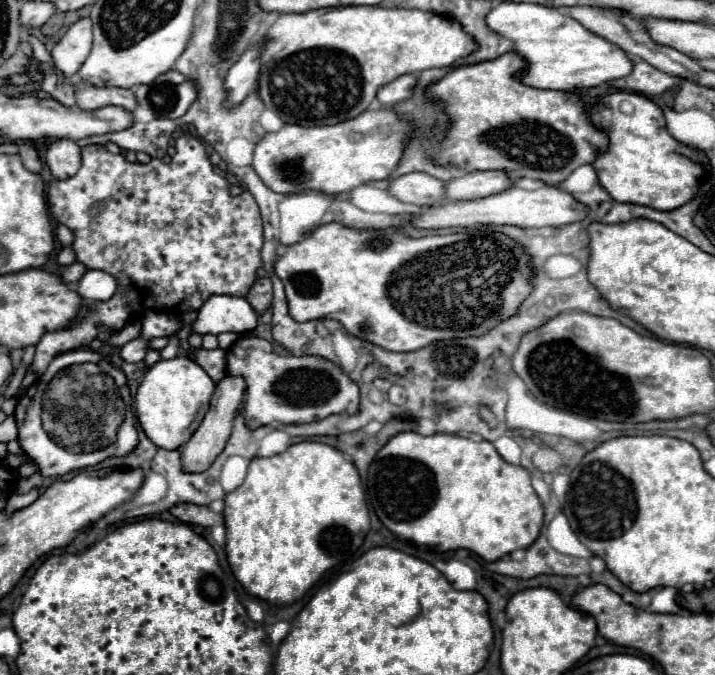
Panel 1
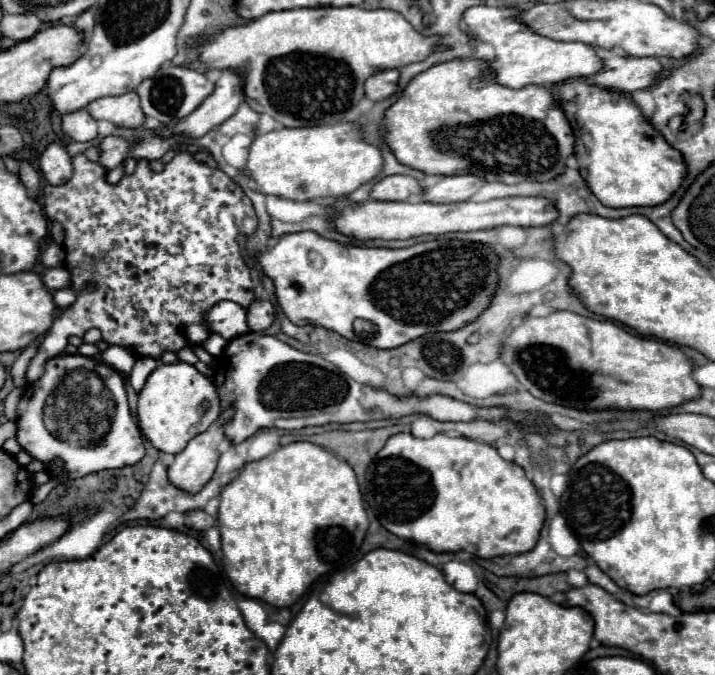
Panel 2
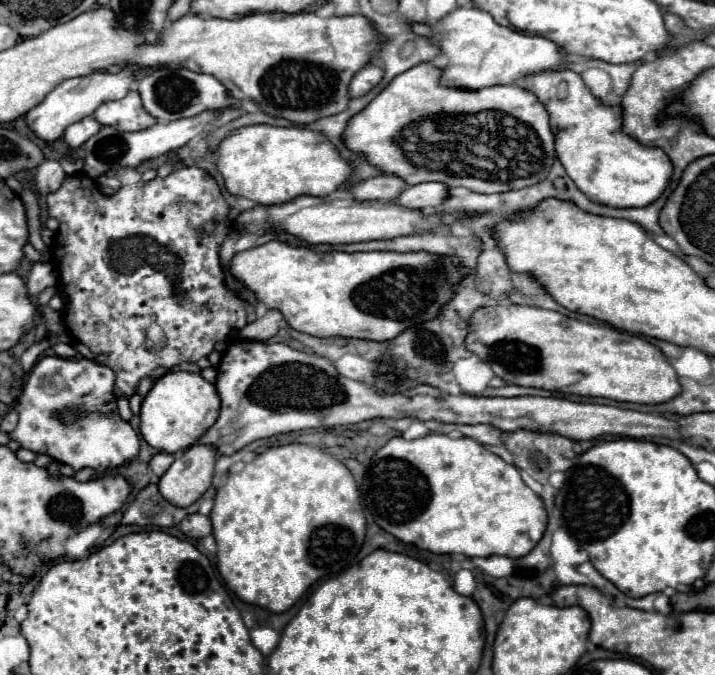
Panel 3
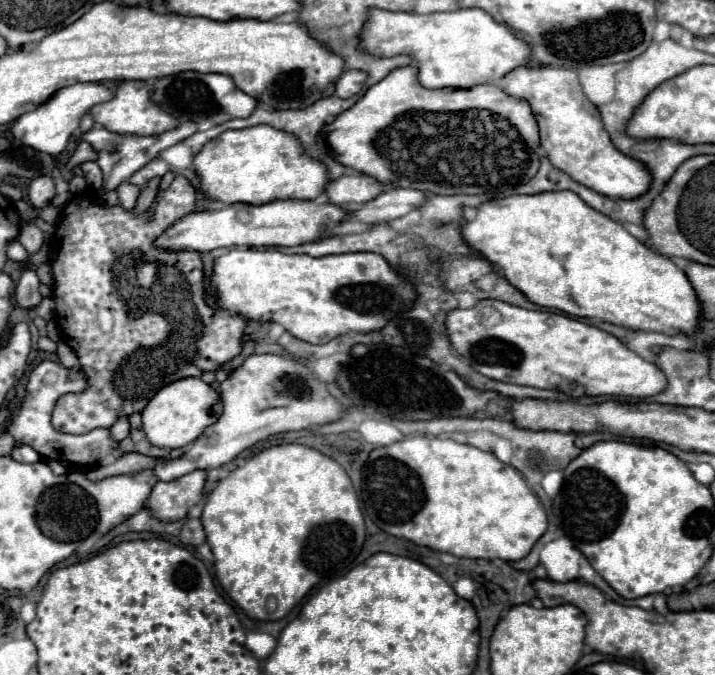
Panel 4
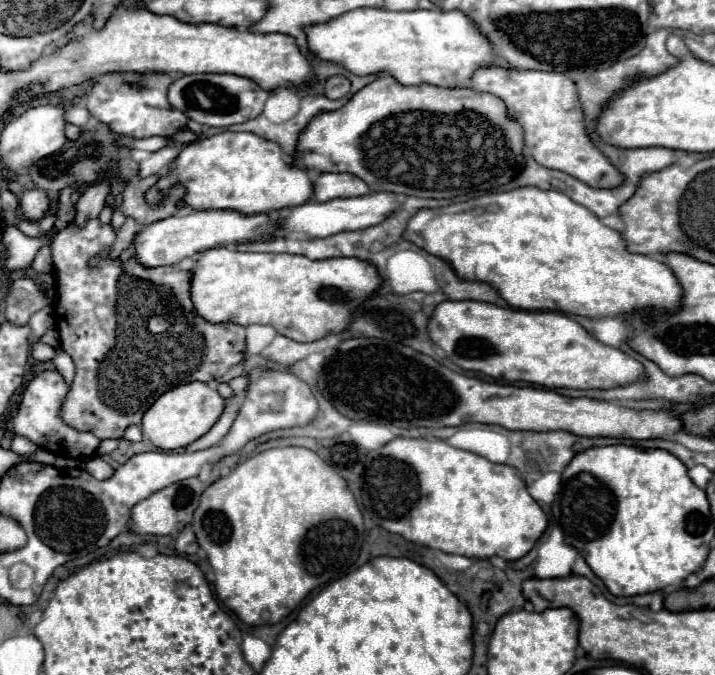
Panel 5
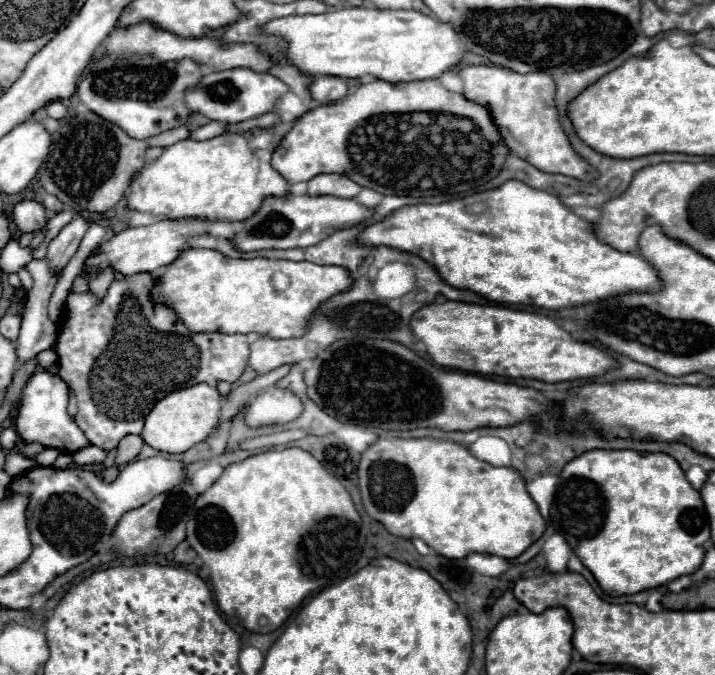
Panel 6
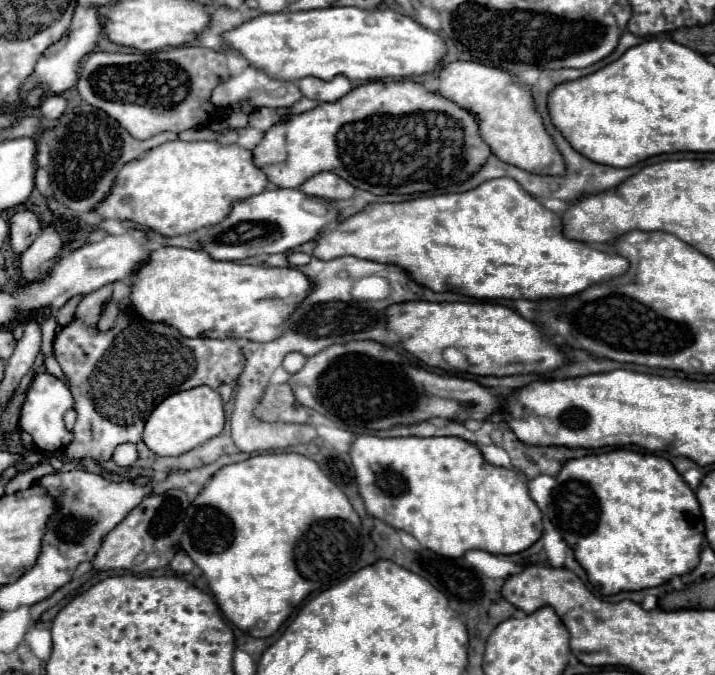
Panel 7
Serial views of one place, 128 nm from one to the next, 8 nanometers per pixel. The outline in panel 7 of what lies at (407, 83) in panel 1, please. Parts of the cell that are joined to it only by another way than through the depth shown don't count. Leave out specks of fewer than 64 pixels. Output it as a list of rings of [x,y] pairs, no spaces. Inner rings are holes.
[[[336,76],[334,80],[320,80],[320,78],[302,78],[300,90],[306,98],[318,100],[318,102],[334,102],[348,94],[354,88],[354,84],[346,76]]]

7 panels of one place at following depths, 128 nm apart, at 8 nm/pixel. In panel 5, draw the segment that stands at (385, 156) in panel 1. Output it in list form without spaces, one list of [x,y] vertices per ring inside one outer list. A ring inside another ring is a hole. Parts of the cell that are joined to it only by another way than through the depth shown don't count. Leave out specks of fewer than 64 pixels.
[[[230,130],[186,144],[172,160],[172,166],[146,190],[144,198],[150,206],[160,206],[164,196],[178,184],[186,190],[178,202],[180,206],[190,206],[194,210],[234,210],[244,216],[292,208],[304,204],[304,200],[310,200],[312,196],[308,172],[290,166],[290,158],[284,156],[274,142],[262,140],[250,132]]]

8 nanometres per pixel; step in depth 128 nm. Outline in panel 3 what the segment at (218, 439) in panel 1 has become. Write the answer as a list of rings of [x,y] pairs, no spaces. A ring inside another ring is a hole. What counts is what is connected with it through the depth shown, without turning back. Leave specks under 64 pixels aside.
[[[194,444],[192,448],[188,448],[182,458],[176,458],[160,478],[158,490],[162,498],[166,498],[176,508],[194,504],[212,482],[214,462],[216,450],[212,446]]]

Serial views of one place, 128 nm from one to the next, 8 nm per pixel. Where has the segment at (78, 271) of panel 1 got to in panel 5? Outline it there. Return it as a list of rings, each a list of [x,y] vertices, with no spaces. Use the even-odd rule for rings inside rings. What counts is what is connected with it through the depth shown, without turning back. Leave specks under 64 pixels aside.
[[[20,278],[6,296],[6,320],[14,326],[26,326],[30,316],[46,304],[48,298],[38,292],[36,284],[30,278]]]

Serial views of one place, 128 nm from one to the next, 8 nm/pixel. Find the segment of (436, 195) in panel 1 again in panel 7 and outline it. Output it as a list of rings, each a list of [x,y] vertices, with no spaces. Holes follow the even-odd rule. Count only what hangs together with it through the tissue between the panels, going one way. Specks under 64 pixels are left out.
[[[320,172],[308,178],[300,186],[300,190],[308,196],[316,196],[324,200],[346,200],[346,198],[352,198],[354,194],[354,186],[342,180],[340,176],[336,176],[334,172]]]

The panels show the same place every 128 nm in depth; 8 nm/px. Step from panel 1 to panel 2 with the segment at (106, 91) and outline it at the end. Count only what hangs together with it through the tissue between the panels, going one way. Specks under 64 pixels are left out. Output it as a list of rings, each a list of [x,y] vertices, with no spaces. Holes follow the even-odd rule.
[[[126,92],[122,96],[106,96],[88,104],[86,112],[94,120],[108,120],[118,128],[142,128],[144,112],[140,108],[140,98],[136,92]]]

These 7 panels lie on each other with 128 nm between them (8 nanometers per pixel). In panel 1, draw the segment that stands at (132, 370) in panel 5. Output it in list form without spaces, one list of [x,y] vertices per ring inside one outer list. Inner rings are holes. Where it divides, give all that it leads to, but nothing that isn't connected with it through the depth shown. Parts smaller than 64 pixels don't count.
[[[180,136],[176,140],[176,152],[168,164],[158,158],[152,158],[148,164],[130,164],[122,154],[110,154],[102,146],[86,146],[82,148],[80,170],[68,180],[52,180],[46,196],[54,220],[68,226],[74,234],[72,248],[76,252],[76,262],[84,264],[86,270],[102,270],[114,276],[118,290],[110,300],[92,304],[90,312],[80,322],[46,332],[40,338],[34,362],[28,366],[16,398],[20,398],[22,392],[46,372],[56,354],[88,344],[88,340],[98,336],[102,326],[112,332],[120,332],[126,322],[132,320],[132,312],[136,310],[194,312],[200,310],[200,306],[214,294],[246,296],[256,282],[256,270],[262,266],[260,248],[264,240],[256,200],[248,190],[234,196],[230,182],[214,172],[204,144],[192,136]]]

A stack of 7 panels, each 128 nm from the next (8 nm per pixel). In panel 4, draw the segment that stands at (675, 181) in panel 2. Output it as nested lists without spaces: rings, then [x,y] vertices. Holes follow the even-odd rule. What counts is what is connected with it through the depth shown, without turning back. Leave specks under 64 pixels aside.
[[[518,66],[494,82],[506,94],[530,104],[540,128],[540,148],[552,166],[566,172],[572,180],[610,198],[636,198],[650,186],[648,170],[630,156],[618,152],[600,122],[598,108],[586,100],[578,76],[568,68]]]

